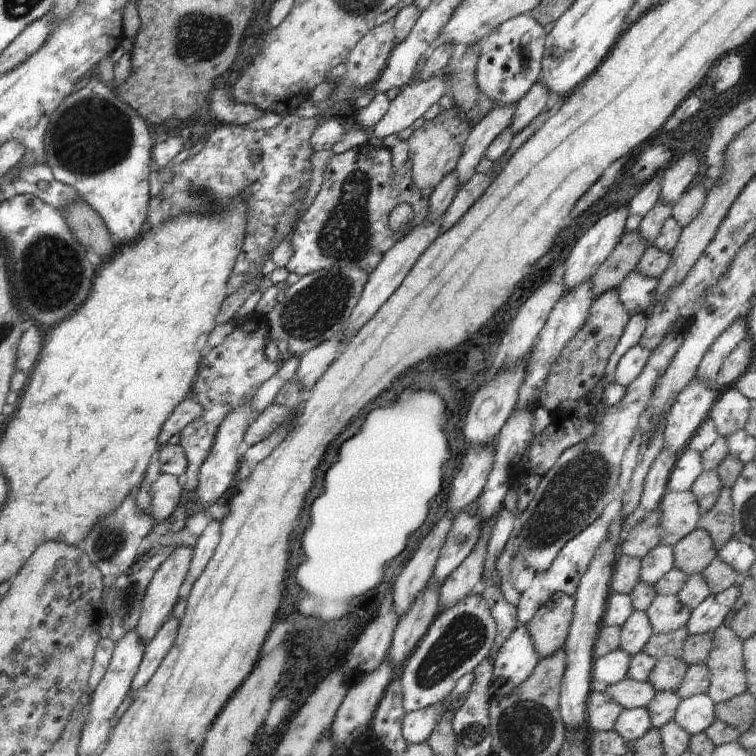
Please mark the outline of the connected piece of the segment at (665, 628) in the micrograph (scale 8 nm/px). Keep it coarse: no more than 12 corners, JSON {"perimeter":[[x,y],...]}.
{"perimeter":[[656,595],[646,610],[654,634],[685,627],[691,610],[677,595]]}

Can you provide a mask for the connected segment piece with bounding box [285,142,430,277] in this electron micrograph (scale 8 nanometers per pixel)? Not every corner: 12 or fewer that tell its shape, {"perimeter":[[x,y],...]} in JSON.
{"perimeter":[[371,142],[326,164],[320,191],[289,236],[289,273],[336,264],[369,275],[383,255],[388,216],[430,200],[406,160],[392,172]]}

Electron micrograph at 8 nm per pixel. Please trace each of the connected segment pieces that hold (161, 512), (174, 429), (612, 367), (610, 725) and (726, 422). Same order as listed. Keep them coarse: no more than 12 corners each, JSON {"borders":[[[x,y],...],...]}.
{"borders":[[[161,472],[150,488],[147,512],[161,523],[181,502],[176,476]],[[192,396],[176,406],[164,422],[158,444],[182,432],[202,416]],[[646,314],[631,316],[608,358],[607,378],[613,378],[620,358],[638,345]],[[591,691],[588,726],[614,731],[623,708],[608,693]],[[734,386],[721,391],[708,418],[722,437],[745,428],[750,401]]]}

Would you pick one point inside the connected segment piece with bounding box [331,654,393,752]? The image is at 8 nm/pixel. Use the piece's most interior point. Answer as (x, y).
(353, 717)

